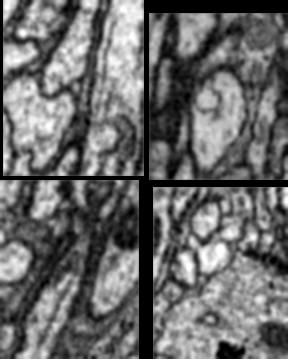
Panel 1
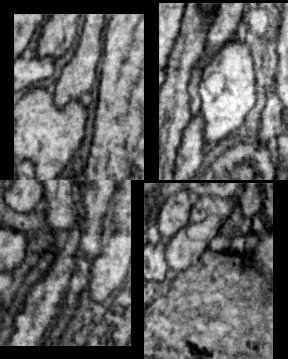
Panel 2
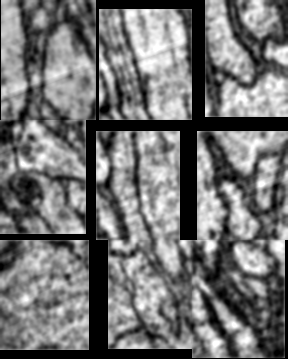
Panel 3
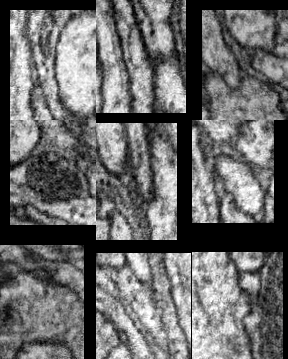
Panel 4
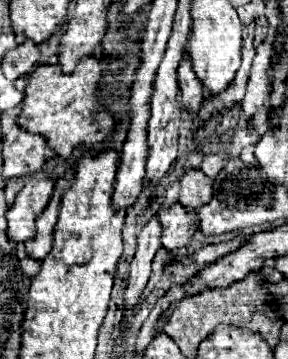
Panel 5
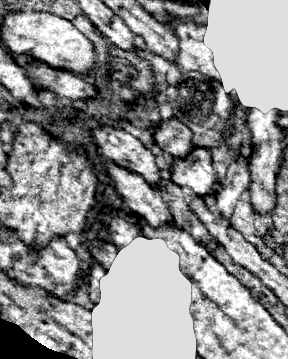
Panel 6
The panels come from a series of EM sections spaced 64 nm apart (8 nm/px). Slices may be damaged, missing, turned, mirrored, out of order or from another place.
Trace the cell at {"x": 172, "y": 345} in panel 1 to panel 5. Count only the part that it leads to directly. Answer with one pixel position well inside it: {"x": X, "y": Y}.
{"x": 246, "y": 304}

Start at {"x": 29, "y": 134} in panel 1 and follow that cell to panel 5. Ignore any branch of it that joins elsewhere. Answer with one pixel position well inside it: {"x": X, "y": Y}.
{"x": 63, "y": 109}

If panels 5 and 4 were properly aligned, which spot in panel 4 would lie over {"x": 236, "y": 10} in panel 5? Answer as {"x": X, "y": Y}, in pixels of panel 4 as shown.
{"x": 62, "y": 20}

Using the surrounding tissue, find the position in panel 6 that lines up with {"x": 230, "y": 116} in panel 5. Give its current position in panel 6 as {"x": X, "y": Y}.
{"x": 133, "y": 72}

